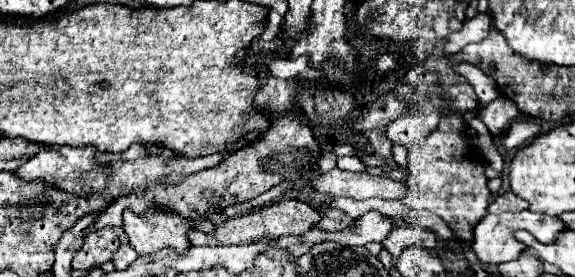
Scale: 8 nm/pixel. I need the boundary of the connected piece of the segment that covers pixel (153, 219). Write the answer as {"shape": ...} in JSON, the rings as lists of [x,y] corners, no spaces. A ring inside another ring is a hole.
{"shape":[[[150,207],[144,215],[136,215],[134,211],[126,209],[126,211],[124,211],[124,225],[122,225],[124,233],[128,235],[130,245],[136,249],[138,255],[156,253],[156,251],[160,251],[160,249],[164,249],[164,247],[172,247],[172,249],[176,249],[178,253],[184,253],[184,251],[188,249],[188,237],[186,237],[186,233],[188,233],[188,229],[192,229],[192,227],[196,227],[196,229],[200,229],[200,231],[206,231],[206,233],[212,233],[214,223],[212,223],[210,219],[204,219],[204,221],[198,219],[198,221],[194,223],[194,221],[190,221],[190,219],[184,219],[180,213],[176,213],[176,211],[172,211],[172,209]]]}

